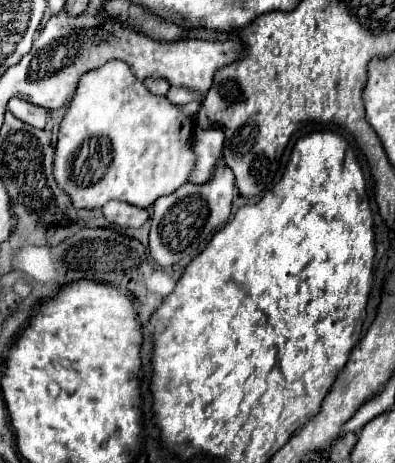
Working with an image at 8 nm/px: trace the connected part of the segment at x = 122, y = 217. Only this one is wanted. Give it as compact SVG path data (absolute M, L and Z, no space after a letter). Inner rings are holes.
M108 201L102 207L102 213L110 223L116 223L120 227L132 227L132 229L142 227L150 217L148 209L140 209L128 203L120 203L120 201Z

